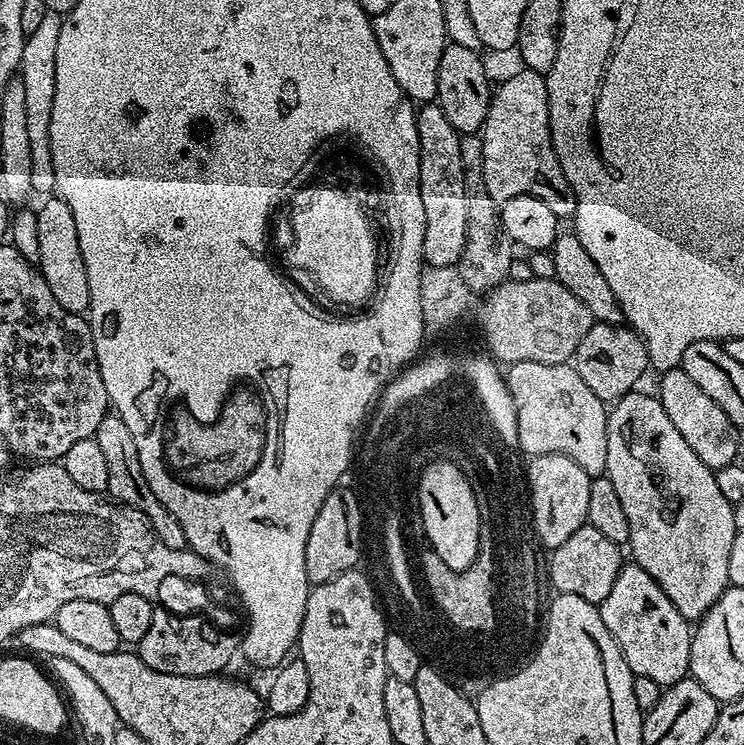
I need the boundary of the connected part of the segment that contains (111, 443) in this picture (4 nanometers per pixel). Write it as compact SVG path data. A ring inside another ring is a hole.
M115 414L104 416L94 439L98 442L102 455L106 457L106 471L110 477L107 495L119 505L125 504L146 514L146 518L152 523L152 529L156 531L158 538L162 538L162 542L166 542L166 546L170 546L170 550L188 548L188 539L182 526L176 521L174 514L170 514L170 510L166 510L166 506L162 506L162 502L154 498L154 490L150 490L146 474L142 474L142 462L138 462L138 446L134 446L134 434L130 434L126 422L122 422L122 418Z

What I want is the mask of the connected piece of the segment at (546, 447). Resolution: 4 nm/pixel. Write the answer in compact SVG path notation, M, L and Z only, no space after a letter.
M519 360L517 364L507 365L506 381L516 407L519 451L525 457L545 456L557 452L578 462L578 466L582 466L582 470L586 470L586 474L590 477L605 475L609 409L605 401L600 400L598 394L594 394L594 390L586 386L586 382L582 382L582 378L571 363L543 364Z

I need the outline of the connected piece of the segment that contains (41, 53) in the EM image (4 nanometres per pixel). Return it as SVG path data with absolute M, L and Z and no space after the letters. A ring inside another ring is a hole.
M45 11L44 17L36 24L36 29L31 29L30 35L24 41L24 49L22 50L22 58L20 59L20 66L18 74L22 78L22 86L26 86L26 130L30 133L30 154L32 155L32 173L30 174L30 186L33 193L48 192L44 194L52 194L56 192L56 179L54 178L54 162L52 161L52 151L50 150L50 118L54 114L54 88L56 82L56 59L58 58L58 34L60 33L60 26L62 23L61 17L55 12Z

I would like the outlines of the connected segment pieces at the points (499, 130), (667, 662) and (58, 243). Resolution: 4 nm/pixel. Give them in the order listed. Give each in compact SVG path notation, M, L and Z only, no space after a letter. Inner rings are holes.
M521 67L519 71L506 77L497 88L495 85L488 104L482 129L483 191L498 202L518 198L518 194L542 198L557 218L575 217L574 190L570 182L566 182L566 174L562 174L558 154L552 145L548 81L541 73L529 68Z
M625 563L610 594L606 594L598 607L602 622L606 622L606 630L610 630L614 642L618 642L633 676L651 678L653 682L667 686L689 675L693 634L690 622L678 614L674 602L666 598L658 582L654 582L642 566Z
M48 198L41 208L37 207L38 230L38 267L40 273L46 278L46 286L50 286L50 294L58 298L58 304L67 312L84 314L88 311L90 302L90 282L86 282L86 262L82 262L82 250L78 246L78 226L74 226L74 214L70 206L59 198Z

